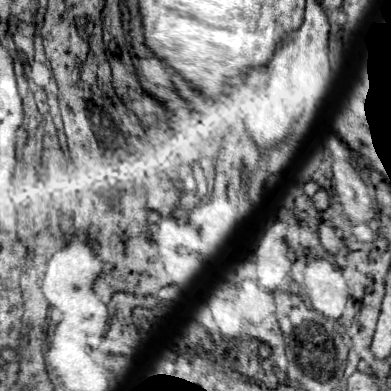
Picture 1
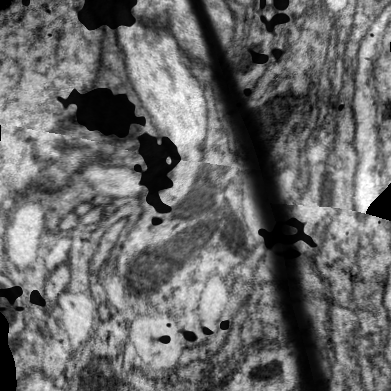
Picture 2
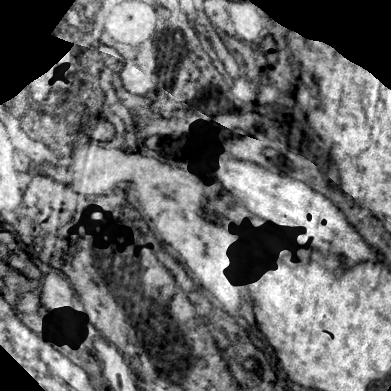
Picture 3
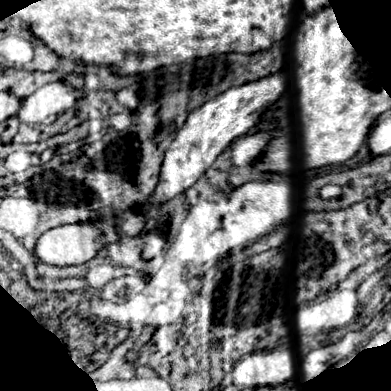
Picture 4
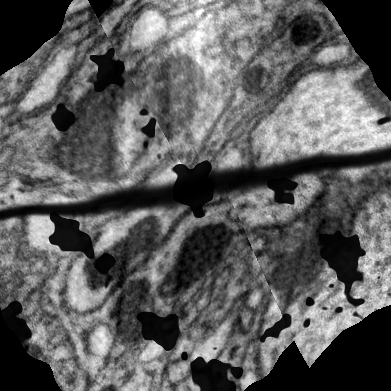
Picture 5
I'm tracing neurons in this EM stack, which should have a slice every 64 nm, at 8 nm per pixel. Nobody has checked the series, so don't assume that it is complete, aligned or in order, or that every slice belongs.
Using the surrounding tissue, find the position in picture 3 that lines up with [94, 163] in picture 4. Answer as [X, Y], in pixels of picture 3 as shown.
[197, 72]

